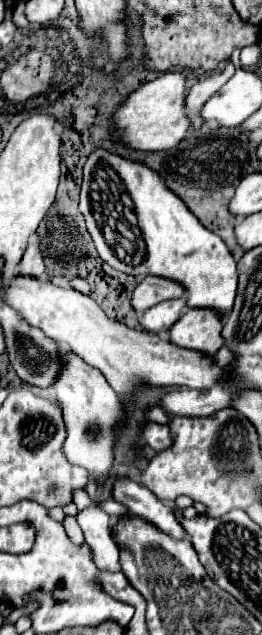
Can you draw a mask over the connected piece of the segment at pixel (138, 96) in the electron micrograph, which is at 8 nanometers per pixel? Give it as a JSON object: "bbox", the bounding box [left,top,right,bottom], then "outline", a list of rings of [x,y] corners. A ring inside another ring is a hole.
{"bbox":[115,73,191,151],"outline":[[[163,73],[155,81],[145,83],[137,91],[133,91],[127,101],[115,111],[115,131],[123,131],[123,141],[131,149],[141,151],[163,151],[179,145],[185,141],[191,121],[185,113],[185,89],[187,89],[187,77],[185,73]]]}

